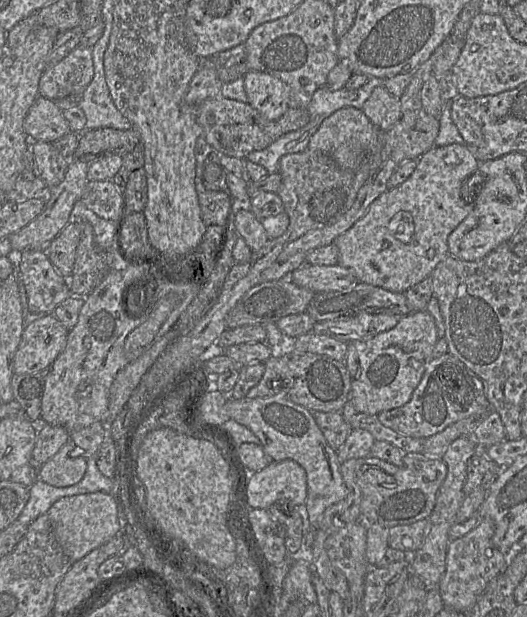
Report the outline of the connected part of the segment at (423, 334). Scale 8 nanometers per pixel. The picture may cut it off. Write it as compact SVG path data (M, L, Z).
M423 310L402 316L394 328L371 339L347 342L344 362L351 378L350 401L357 413L378 415L406 404L433 358L438 339L434 318Z

